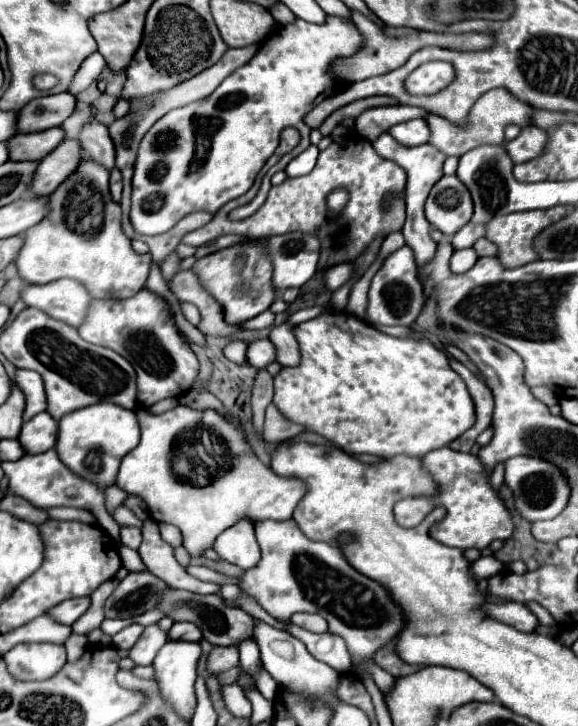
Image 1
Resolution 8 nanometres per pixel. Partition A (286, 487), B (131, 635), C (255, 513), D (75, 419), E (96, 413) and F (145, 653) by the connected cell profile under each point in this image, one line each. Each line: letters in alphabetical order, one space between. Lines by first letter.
A C
B
D E
F

